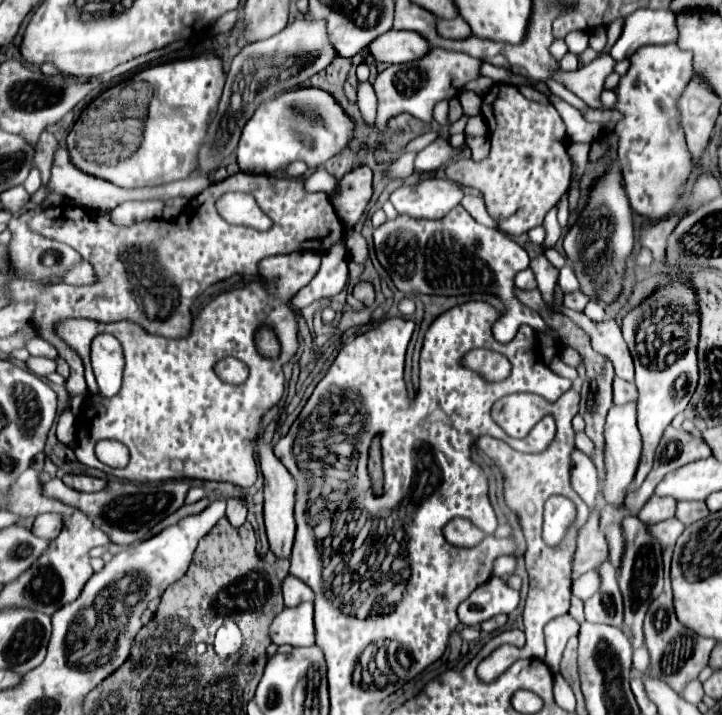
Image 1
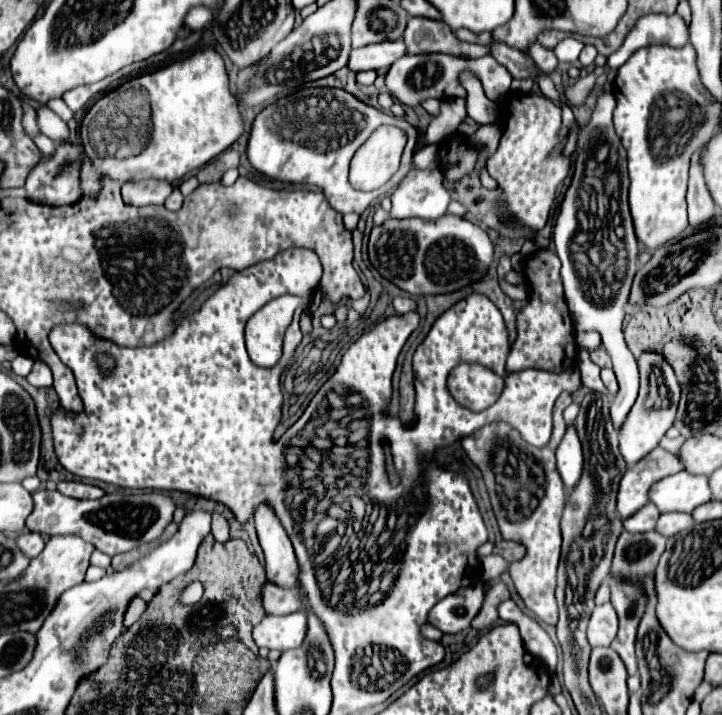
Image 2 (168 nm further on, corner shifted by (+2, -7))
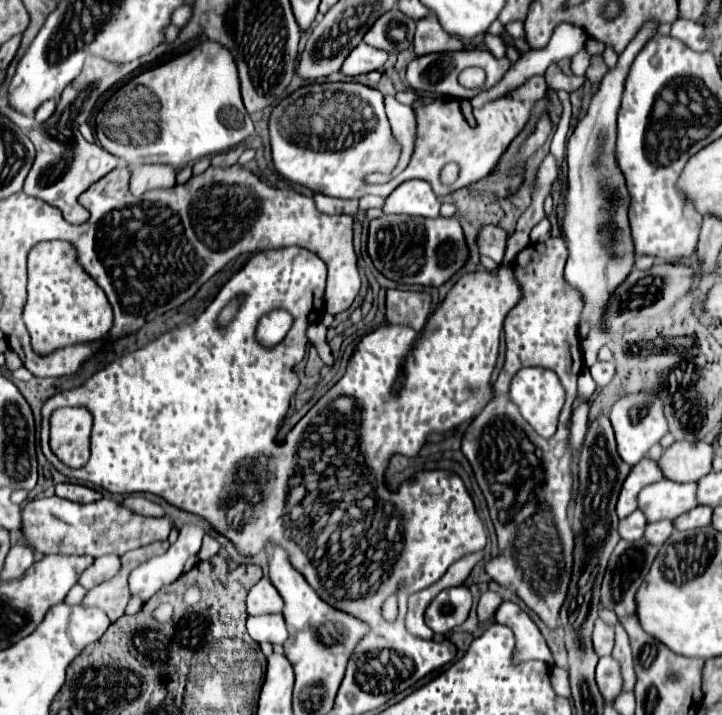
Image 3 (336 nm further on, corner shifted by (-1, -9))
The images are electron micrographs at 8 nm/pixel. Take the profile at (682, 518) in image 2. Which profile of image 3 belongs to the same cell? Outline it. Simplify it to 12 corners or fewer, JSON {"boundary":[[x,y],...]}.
{"boundary":[[671,521],[647,523],[643,539],[655,547],[673,533]]}

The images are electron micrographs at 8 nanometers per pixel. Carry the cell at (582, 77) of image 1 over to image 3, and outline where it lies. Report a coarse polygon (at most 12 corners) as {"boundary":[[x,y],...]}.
{"boundary":[[485,35],[495,57],[505,57],[505,45],[497,35]]}

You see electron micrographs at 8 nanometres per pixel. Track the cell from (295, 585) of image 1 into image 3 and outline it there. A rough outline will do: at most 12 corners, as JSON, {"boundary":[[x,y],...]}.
{"boundary":[[263,577],[247,595],[247,615],[281,613],[283,599]]}

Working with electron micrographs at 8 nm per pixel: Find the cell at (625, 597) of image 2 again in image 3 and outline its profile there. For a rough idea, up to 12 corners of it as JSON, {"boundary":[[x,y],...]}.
{"boundary":[[617,623],[613,659],[621,667],[623,691],[635,685],[629,637]]}

